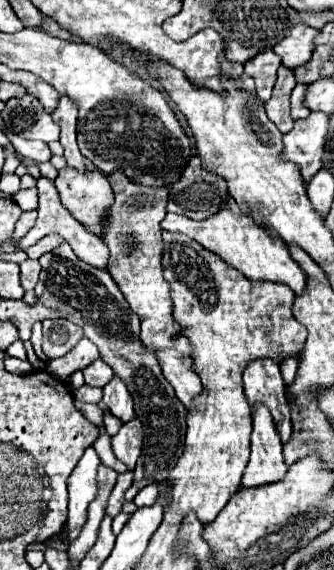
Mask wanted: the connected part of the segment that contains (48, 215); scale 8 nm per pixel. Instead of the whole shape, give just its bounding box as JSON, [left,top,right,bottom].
[16,176,108,268]

